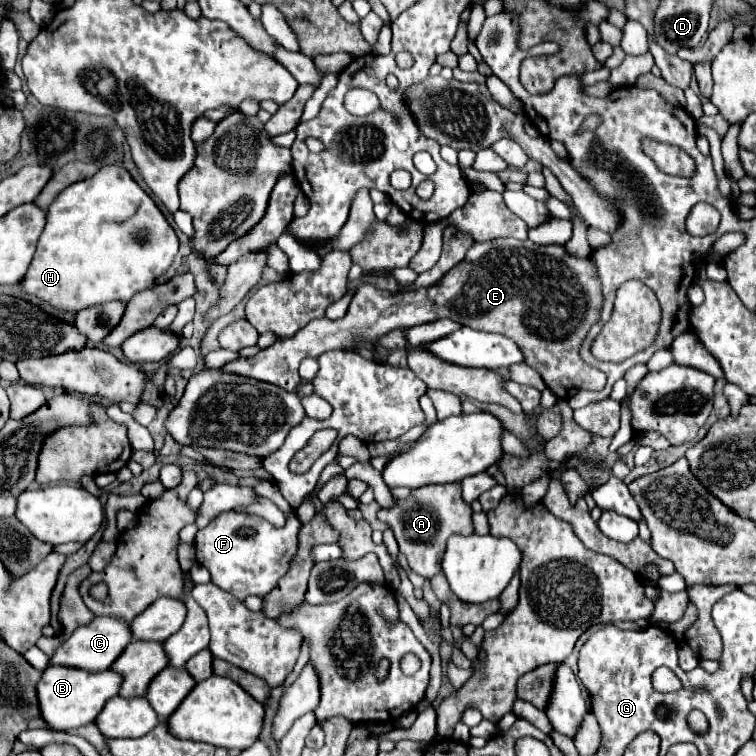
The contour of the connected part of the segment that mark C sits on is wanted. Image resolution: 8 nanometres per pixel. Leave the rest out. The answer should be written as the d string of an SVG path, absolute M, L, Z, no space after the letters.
M94 617L92 623L78 627L70 639L66 639L50 657L50 665L64 665L64 667L76 667L84 671L104 671L108 669L114 659L126 649L126 645L132 641L132 633L126 621L114 619L114 617Z

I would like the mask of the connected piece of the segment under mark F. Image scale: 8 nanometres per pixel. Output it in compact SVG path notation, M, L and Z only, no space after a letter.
M224 511L214 517L206 529L196 533L196 559L210 571L212 583L232 593L236 599L244 601L248 595L264 597L288 571L290 561L294 559L298 549L298 529L300 521L294 513L286 519L286 525L282 529L276 529L268 521L262 521L254 515Z

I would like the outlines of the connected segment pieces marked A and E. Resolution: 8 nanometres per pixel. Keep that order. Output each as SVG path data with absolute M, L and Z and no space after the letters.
M460 483L428 485L414 489L408 499L400 499L394 509L382 509L378 519L392 527L400 553L408 563L414 563L414 571L424 579L432 579L440 573L440 561L446 549L446 539L454 533L472 535L472 509L462 501Z
M494 239L474 243L464 261L452 267L442 281L432 285L432 293L428 293L428 289L390 293L366 283L356 291L350 309L342 319L314 319L300 329L298 335L276 341L254 357L234 359L226 363L222 371L232 371L236 375L268 381L286 391L296 391L300 385L298 365L304 357L318 357L330 349L354 349L360 341L372 343L398 327L452 319L460 325L484 333L500 333L512 339L524 351L524 363L540 373L546 387L558 399L568 399L578 389L600 391L606 385L606 375L586 365L578 355L582 339L598 321L600 307L600 281L594 277L592 261L588 257L576 259L568 255L562 245Z

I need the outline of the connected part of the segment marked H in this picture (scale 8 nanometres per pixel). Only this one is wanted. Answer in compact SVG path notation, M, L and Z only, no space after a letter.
M106 165L94 177L72 183L72 187L66 187L56 197L48 209L46 227L38 239L34 259L20 281L20 289L66 313L78 313L86 307L110 301L130 303L132 295L156 285L158 275L162 277L168 271L176 253L178 237L156 203L140 189L124 167Z

